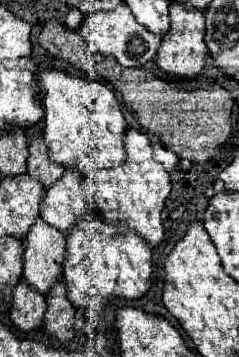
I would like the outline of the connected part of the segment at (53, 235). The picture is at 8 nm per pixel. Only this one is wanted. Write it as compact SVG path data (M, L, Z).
M37 217L25 237L23 277L27 279L27 283L31 283L35 291L45 295L55 279L63 273L63 255L65 235Z

